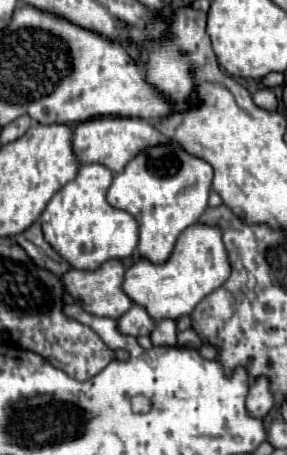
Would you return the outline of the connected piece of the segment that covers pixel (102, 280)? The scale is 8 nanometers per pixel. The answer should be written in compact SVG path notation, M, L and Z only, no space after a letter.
M109 260L105 264L101 264L97 270L89 272L89 270L69 270L61 276L61 282L65 286L65 292L77 300L83 310L89 310L89 314L97 314L97 316L107 316L107 318L119 318L123 316L129 306L133 304L121 290L123 284L123 274L125 268L119 260Z

